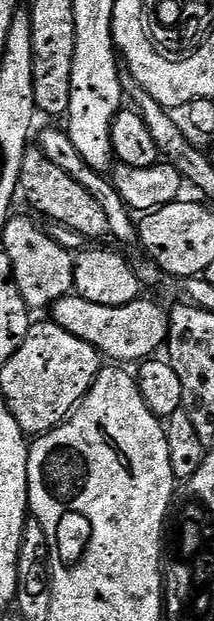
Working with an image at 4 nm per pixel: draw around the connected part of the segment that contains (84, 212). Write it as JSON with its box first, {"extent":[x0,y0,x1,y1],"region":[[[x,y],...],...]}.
{"extent":[19,148,111,240],"region":[[[38,148],[28,149],[21,168],[19,189],[22,197],[27,197],[28,204],[40,210],[45,217],[52,218],[50,221],[54,225],[67,226],[82,235],[85,240],[108,237],[111,234],[109,220],[99,201],[69,172],[65,172],[65,168],[53,164],[53,160],[49,160],[49,156],[45,156]]]}

